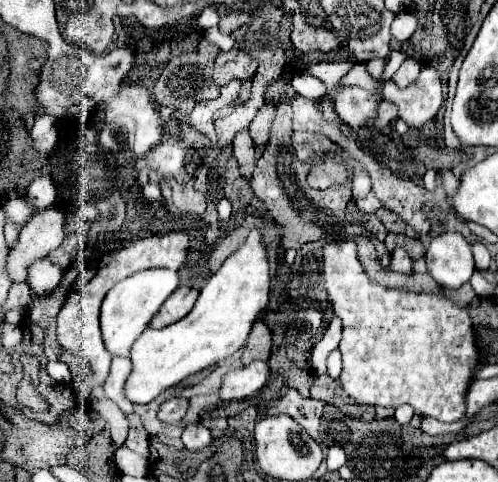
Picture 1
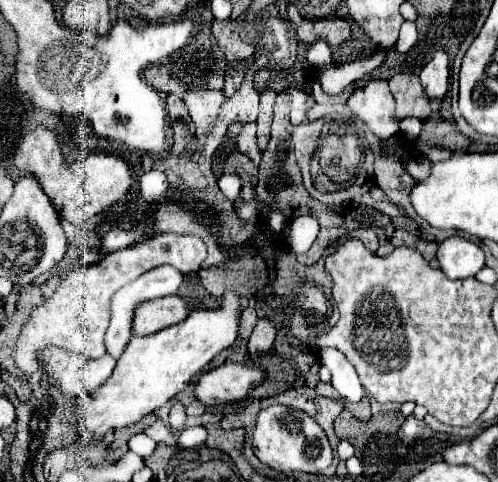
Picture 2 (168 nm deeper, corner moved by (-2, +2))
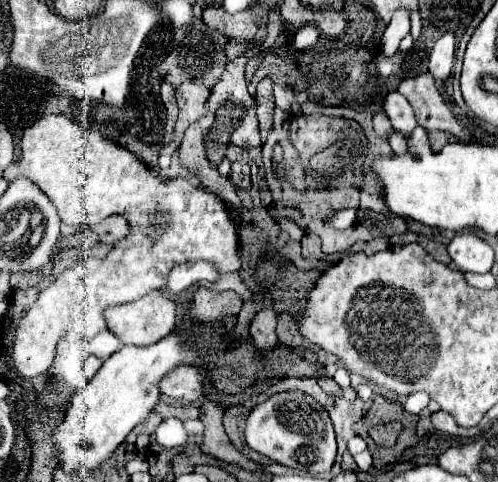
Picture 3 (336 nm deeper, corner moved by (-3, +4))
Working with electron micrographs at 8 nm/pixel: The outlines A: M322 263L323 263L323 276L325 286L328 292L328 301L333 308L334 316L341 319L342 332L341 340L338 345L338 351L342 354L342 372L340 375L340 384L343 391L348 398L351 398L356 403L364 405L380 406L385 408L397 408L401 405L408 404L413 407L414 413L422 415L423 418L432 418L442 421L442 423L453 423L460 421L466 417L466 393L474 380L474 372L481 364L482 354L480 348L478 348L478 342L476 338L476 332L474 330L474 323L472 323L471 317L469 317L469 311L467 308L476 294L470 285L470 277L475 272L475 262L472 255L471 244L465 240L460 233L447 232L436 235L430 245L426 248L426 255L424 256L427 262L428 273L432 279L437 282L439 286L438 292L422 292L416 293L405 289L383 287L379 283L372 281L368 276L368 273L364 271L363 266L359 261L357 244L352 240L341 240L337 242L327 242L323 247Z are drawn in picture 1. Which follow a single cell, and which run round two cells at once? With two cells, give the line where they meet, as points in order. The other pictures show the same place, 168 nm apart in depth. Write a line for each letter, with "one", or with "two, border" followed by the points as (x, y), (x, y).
A: two, border (469, 282), (464, 282), (457, 288), (447, 288), (442, 285), (439, 287)

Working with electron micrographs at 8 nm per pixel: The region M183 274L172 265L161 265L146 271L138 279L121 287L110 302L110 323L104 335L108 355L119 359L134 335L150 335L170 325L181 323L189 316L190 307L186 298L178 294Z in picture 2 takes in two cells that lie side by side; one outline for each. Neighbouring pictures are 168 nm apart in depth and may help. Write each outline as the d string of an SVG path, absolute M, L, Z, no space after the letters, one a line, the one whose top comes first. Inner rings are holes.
M165 264L154 267L151 271L146 271L144 275L141 275L138 279L134 279L128 285L119 288L113 294L110 302L110 323L104 335L104 343L108 355L112 355L114 359L119 359L127 348L129 341L134 337L132 324L138 306L142 306L142 303L151 302L152 299L178 294L182 278L183 274L179 272L178 268Z
M179 294L167 295L142 303L134 315L133 334L150 335L170 325L181 323L189 316L190 307L186 298Z

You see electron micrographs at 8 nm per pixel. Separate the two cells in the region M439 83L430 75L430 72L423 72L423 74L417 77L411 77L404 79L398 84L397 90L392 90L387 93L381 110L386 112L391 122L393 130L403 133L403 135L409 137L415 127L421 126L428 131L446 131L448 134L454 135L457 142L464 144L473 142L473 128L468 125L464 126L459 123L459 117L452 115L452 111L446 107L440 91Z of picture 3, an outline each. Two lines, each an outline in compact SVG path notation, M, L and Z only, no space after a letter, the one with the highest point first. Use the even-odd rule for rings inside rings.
M423 72L417 77L404 79L398 84L397 90L406 97L416 114L418 126L428 131L446 131L454 135L457 142L464 144L473 142L473 128L459 123L459 117L452 115L446 107L440 91L439 83L430 75Z
M392 90L387 93L381 110L386 112L393 130L403 133L407 137L418 126L414 109L412 109L406 97L401 95L398 90Z

